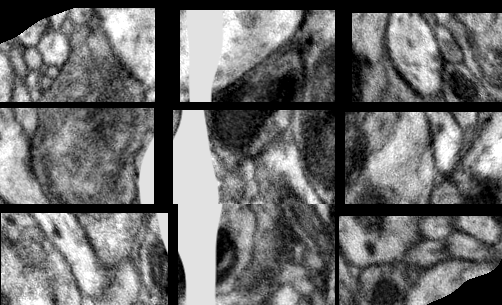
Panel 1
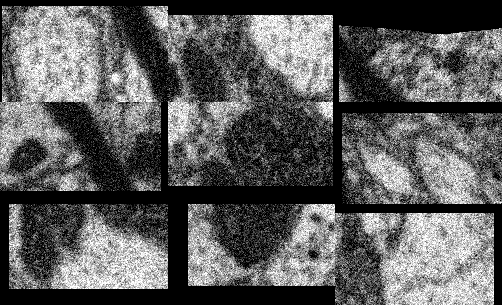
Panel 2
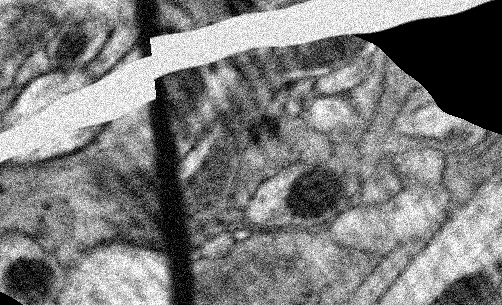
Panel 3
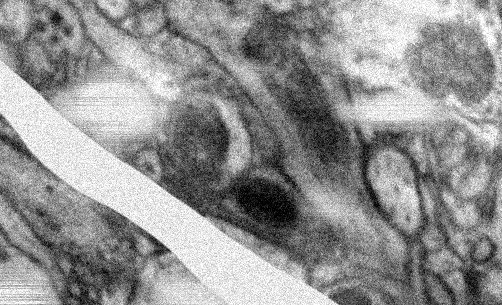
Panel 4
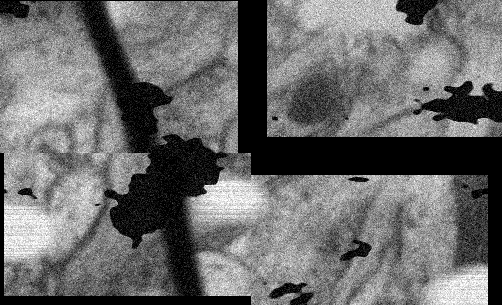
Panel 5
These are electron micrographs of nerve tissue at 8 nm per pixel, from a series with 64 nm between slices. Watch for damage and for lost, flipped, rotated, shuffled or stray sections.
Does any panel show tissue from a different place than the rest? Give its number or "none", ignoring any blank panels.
2

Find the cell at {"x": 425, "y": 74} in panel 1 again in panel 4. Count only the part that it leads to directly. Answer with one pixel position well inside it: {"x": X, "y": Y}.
{"x": 390, "y": 176}

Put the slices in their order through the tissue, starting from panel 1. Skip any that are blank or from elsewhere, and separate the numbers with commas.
1, 3, 5, 4

